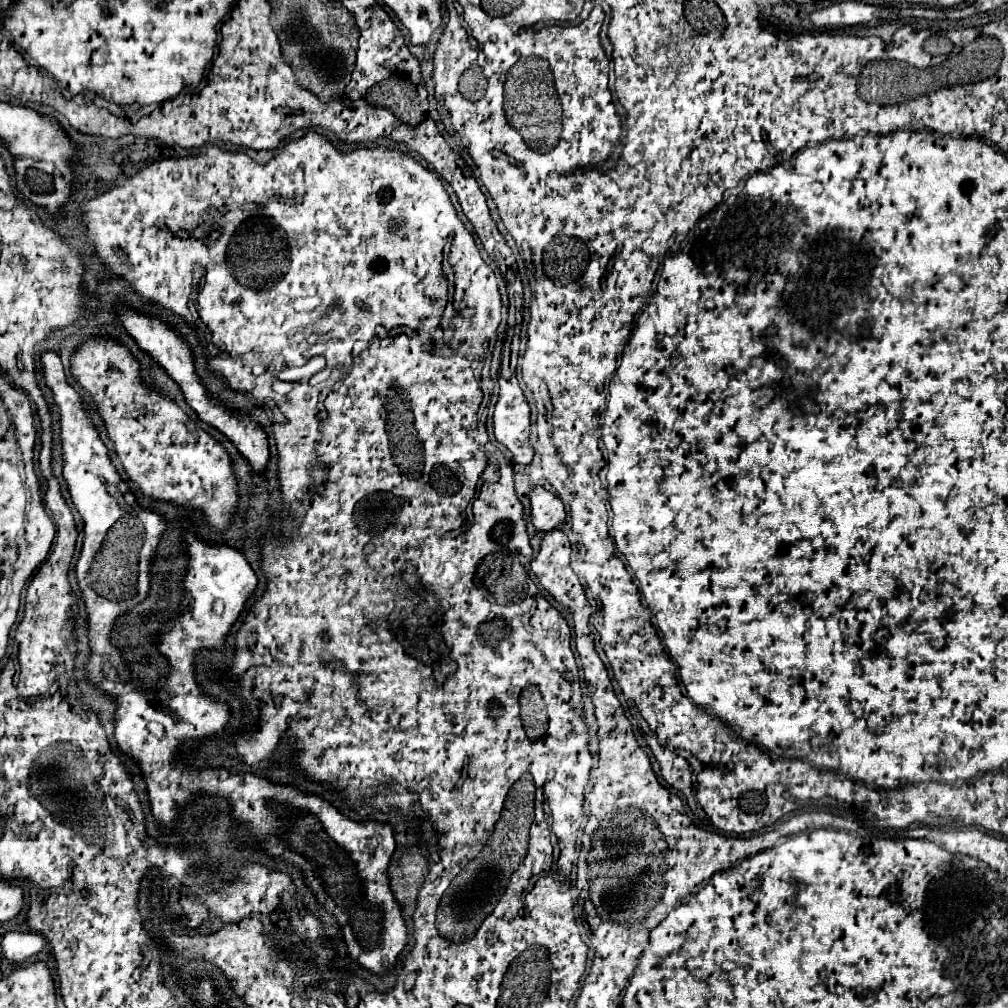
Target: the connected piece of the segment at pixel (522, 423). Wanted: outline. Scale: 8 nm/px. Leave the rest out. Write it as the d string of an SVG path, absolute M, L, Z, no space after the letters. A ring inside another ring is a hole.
M500 372L498 374L500 397L494 409L494 435L508 447L516 463L528 465L534 455L528 443L530 407L516 381L515 372L512 373L512 379L502 379Z

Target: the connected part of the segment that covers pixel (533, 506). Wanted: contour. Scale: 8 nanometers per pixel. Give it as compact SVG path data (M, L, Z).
M534 487L528 497L530 497L530 521L536 527L536 531L548 533L564 521L564 505L554 493L546 491L544 487Z

